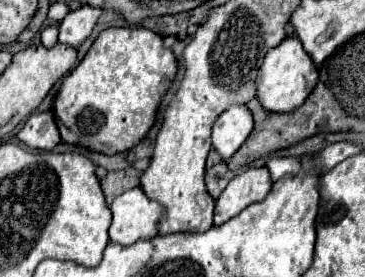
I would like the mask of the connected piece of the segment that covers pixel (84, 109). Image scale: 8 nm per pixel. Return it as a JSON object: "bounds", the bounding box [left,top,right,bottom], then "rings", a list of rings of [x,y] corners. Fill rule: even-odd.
{"bounds":[55,27,177,155],"rings":[[[111,27],[99,33],[83,61],[63,79],[55,99],[55,117],[65,143],[81,145],[97,153],[115,155],[135,147],[153,127],[157,109],[169,85],[177,77],[177,59],[163,45],[163,37],[145,27]]]}

